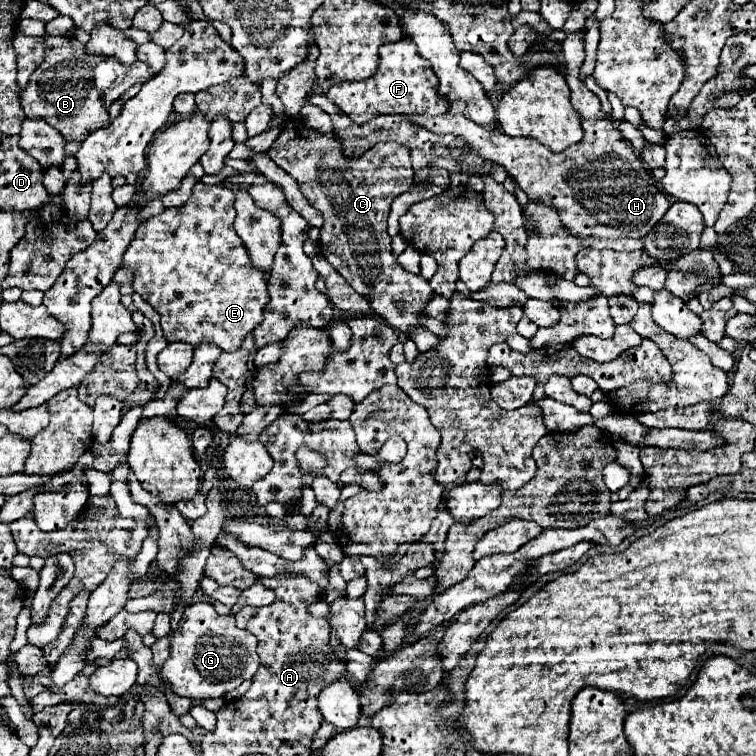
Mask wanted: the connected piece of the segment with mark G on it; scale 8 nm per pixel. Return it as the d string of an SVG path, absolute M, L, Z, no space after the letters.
M198 601L184 609L182 621L170 635L170 657L160 669L164 685L176 695L194 701L224 697L242 681L252 679L258 671L256 639L252 633L238 629L234 615L218 615L212 603Z

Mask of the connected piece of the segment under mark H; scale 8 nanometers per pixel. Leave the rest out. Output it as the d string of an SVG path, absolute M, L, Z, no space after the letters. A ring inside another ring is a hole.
M570 33L564 41L562 41L562 53L564 53L564 61L566 61L566 81L570 85L570 103L572 107L580 113L582 119L582 131L584 137L580 143L576 143L574 147L568 147L562 153L554 153L548 147L542 147L542 143L538 143L536 139L514 139L508 135L502 135L500 131L488 131L468 119L464 119L462 115L438 115L438 117L426 117L426 115L408 115L410 121L414 123L422 123L422 127L428 127L434 133L452 133L452 135L460 135L468 141L468 145L472 147L474 153L492 159L494 163L502 165L510 177L514 177L514 181L522 187L522 191L540 203L546 203L548 207L554 207L554 211L558 211L562 225L578 239L584 237L600 237L600 239L624 239L624 237L644 237L660 219L662 215L668 211L670 201L666 195L662 195L658 191L658 187L654 185L652 177L648 175L648 171L644 169L642 161L636 157L634 149L630 147L630 143L626 143L620 135L620 131L616 131L616 125L610 117L610 113L606 113L602 109L600 99L586 89L586 85L580 81L578 73L580 73L580 65L584 63L584 39L578 37L580 33Z

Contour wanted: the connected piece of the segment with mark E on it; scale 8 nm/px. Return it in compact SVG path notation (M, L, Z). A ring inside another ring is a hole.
M198 183L190 201L180 209L166 209L142 223L124 253L124 267L134 271L134 293L150 303L162 317L162 331L168 343L184 341L190 345L214 343L222 351L236 351L242 339L262 323L262 311L268 303L266 275L254 269L242 239L234 231L234 193L224 185Z

